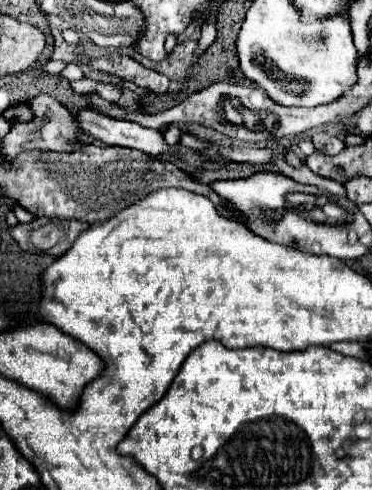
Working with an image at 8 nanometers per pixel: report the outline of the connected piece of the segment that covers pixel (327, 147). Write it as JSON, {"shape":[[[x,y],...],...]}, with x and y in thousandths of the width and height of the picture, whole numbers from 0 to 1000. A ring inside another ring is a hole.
{"shape":[[[860,267],[839,280],[849,308],[871,312],[871,316],[909,316],[925,304],[925,288],[909,284],[903,276],[882,271],[882,267]]]}

